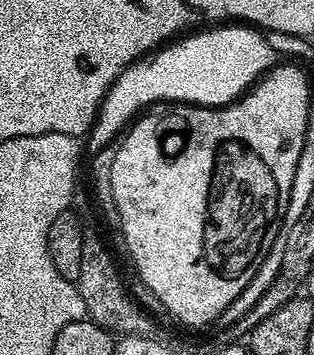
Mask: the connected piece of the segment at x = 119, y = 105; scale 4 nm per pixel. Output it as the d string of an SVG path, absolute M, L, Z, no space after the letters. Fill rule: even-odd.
M247 25L220 27L204 30L207 32L193 35L179 43L172 42L155 54L126 67L109 87L101 103L97 120L85 139L86 150L94 155L112 142L139 112L150 105L167 102L225 106L240 98L261 75L276 64L275 49L260 30Z

